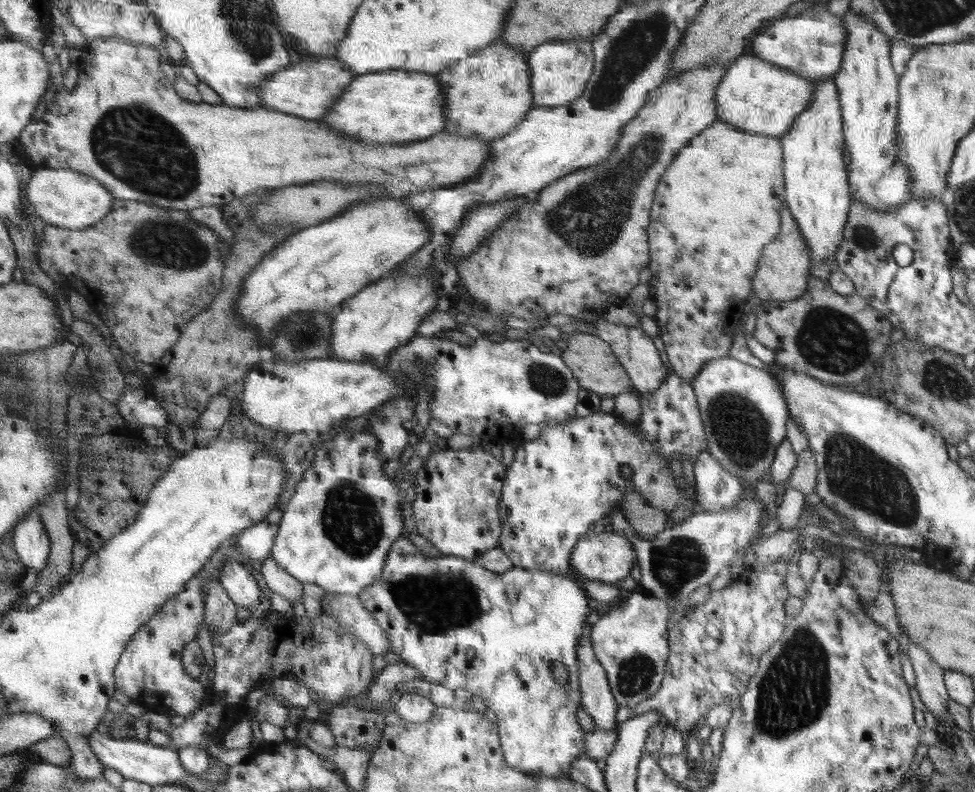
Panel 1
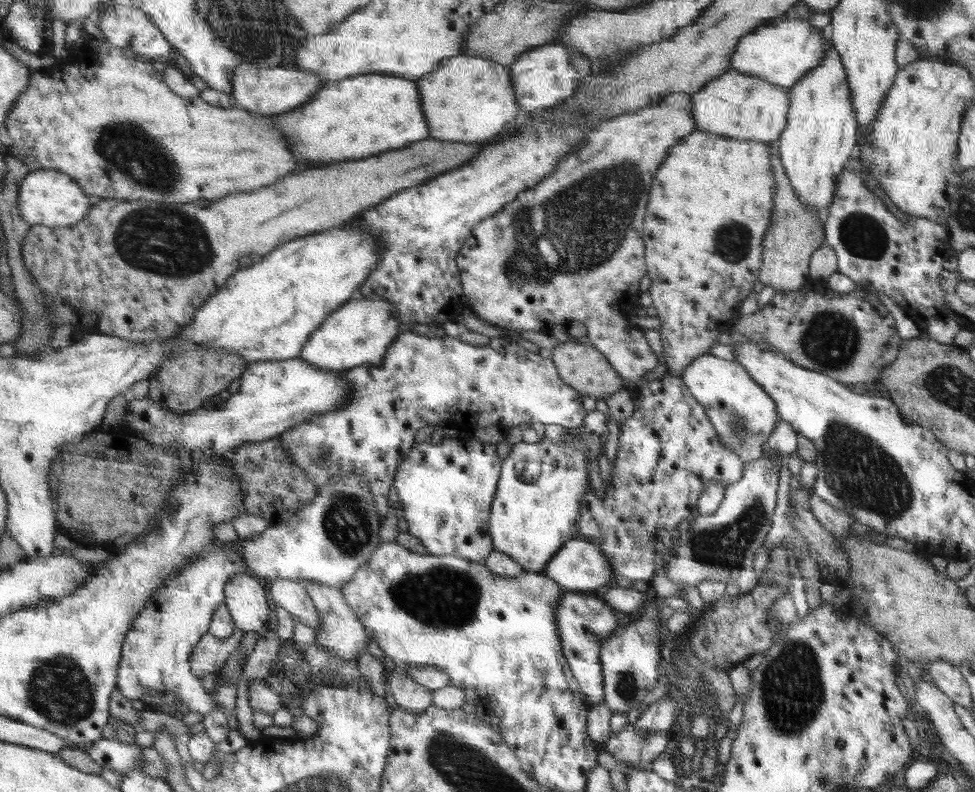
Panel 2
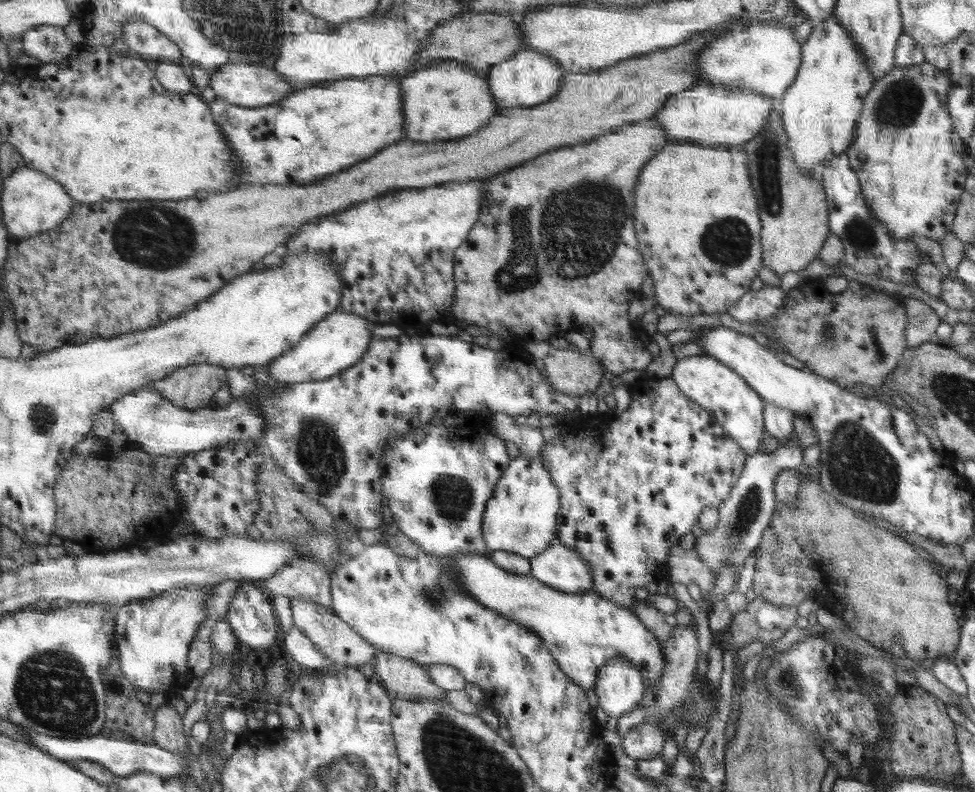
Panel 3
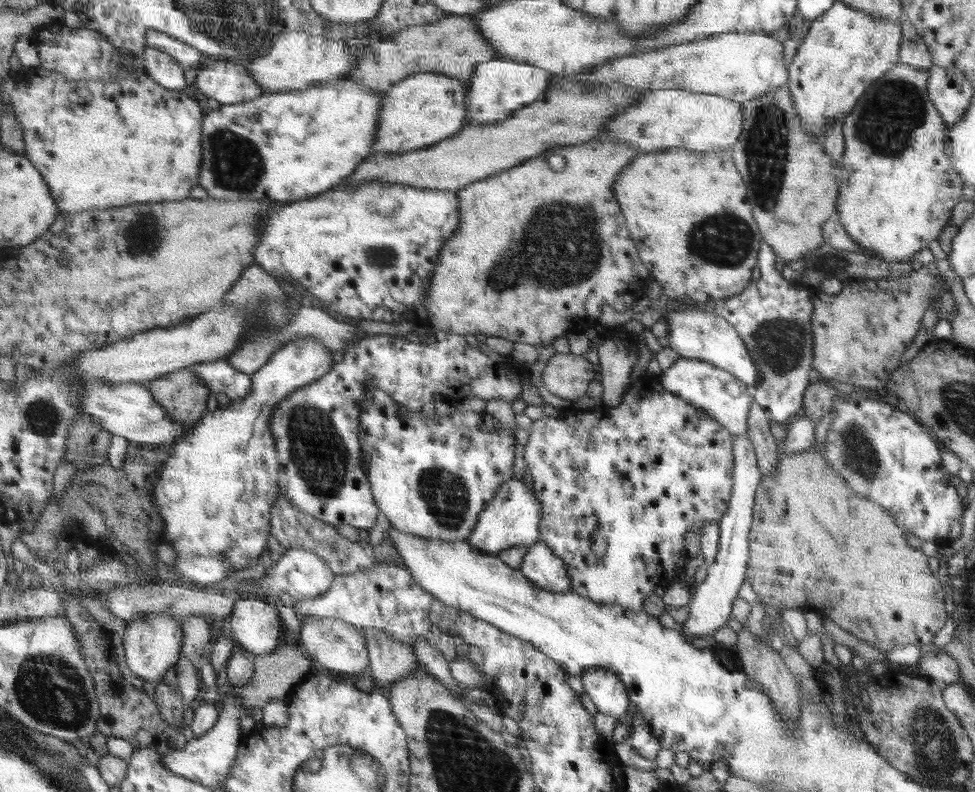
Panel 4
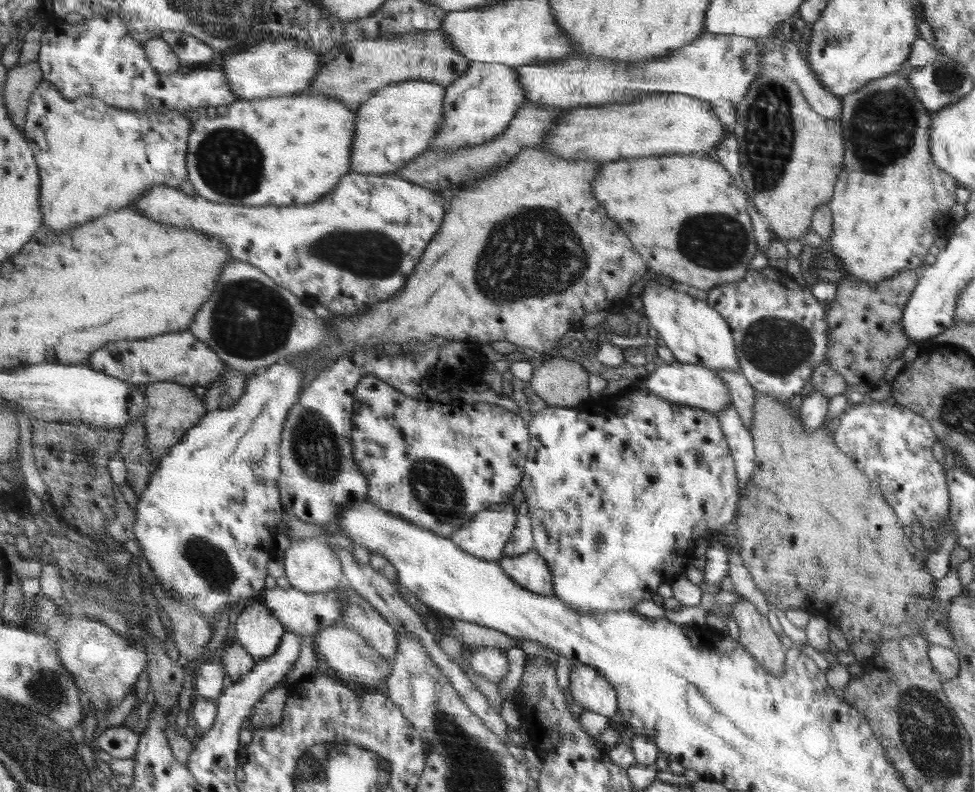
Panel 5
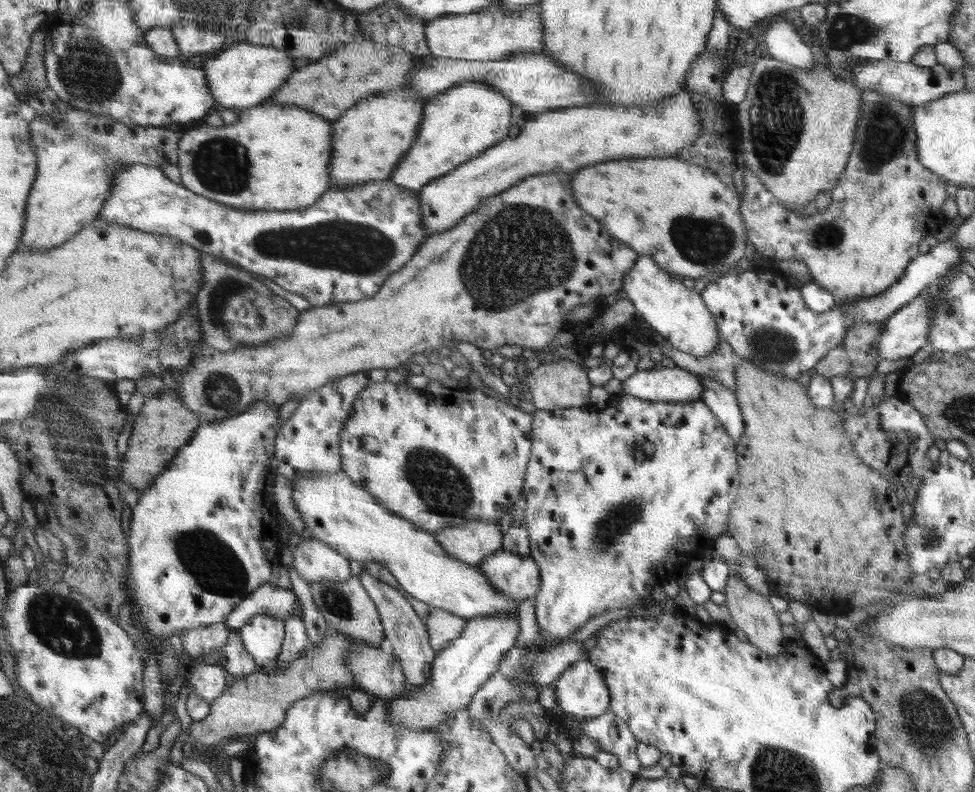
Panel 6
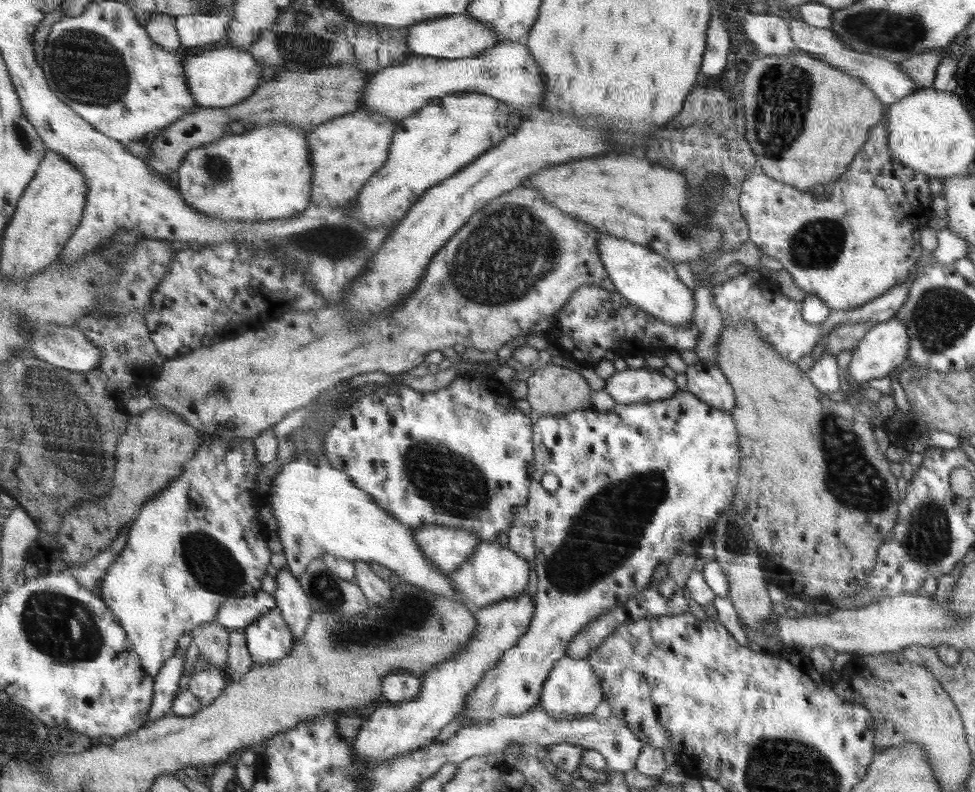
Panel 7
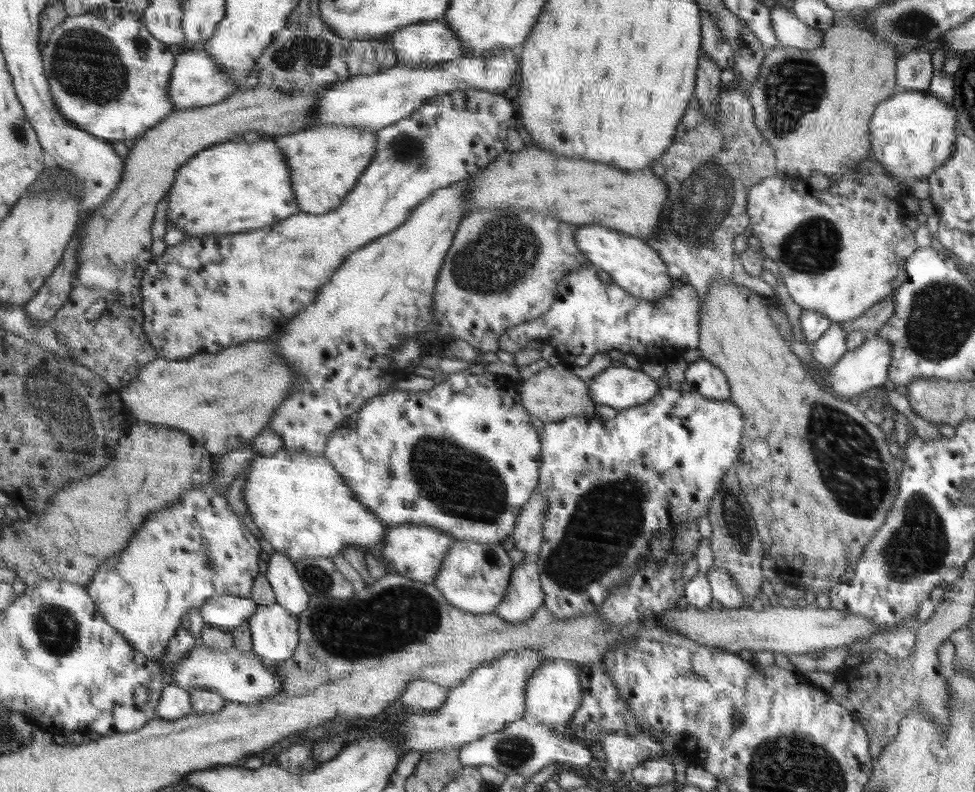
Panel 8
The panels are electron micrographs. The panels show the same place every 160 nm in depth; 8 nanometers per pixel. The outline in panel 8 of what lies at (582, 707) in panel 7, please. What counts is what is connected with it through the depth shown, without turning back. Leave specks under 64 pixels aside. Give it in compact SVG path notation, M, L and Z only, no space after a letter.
M556 660L544 663L544 666L533 672L533 677L529 678L528 692L525 694L525 710L536 718L536 722L551 728L562 728L581 708L584 700L581 668L581 664L573 661Z

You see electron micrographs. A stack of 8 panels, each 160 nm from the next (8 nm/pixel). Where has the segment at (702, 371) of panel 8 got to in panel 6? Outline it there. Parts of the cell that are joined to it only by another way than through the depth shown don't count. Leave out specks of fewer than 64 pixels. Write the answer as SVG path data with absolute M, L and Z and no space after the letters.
M699 375L702 379L702 400L710 411L717 416L718 422L729 431L735 443L740 442L745 426L745 418L742 415L740 404L737 402L732 390L722 386L718 380L708 378L708 375Z

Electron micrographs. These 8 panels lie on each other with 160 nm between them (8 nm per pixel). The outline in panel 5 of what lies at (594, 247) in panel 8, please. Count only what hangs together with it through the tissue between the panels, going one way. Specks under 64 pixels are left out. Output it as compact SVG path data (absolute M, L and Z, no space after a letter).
M654 275L647 276L641 297L645 318L658 331L657 336L662 338L676 361L700 364L716 371L740 371L733 329L708 302L662 285Z

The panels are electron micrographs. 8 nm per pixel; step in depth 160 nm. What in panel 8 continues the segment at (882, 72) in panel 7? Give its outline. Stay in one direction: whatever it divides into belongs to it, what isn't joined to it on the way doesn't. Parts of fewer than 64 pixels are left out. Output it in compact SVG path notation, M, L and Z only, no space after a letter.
M772 7L769 11L778 47L816 50L822 46L824 31L804 24L791 9Z

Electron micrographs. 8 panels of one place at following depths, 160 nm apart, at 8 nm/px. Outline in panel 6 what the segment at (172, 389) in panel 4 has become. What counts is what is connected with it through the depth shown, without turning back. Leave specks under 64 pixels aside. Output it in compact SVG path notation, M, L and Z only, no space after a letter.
M163 390L158 396L147 399L145 408L132 425L128 450L123 456L120 482L136 488L140 494L144 492L177 457L181 448L193 439L198 426L198 415L186 408L182 400L178 399L177 392Z

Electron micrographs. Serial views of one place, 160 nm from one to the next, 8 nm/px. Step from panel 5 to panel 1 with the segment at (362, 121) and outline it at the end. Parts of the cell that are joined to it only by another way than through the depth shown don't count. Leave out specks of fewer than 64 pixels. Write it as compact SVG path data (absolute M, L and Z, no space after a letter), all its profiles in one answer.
M496 41L438 73L437 81L441 83L442 94L445 94L445 128L442 132L488 141L512 133L516 126L525 120L526 113L535 108L528 54Z

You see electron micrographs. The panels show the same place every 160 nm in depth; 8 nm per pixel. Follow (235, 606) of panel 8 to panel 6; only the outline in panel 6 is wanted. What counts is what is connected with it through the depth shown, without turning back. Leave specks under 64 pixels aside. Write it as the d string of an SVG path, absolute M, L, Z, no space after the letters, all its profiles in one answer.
M266 583L234 608L225 618L223 626L227 630L242 629L258 614L272 615L274 618L286 620L294 613L300 616L303 614L297 594L293 590Z

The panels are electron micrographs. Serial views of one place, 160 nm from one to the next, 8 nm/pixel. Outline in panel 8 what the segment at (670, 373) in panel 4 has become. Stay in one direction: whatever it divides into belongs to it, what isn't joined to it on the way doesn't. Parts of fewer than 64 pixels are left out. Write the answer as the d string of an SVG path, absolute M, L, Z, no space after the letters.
M610 365L592 378L590 399L616 410L630 409L652 401L659 389L657 382L642 370Z

